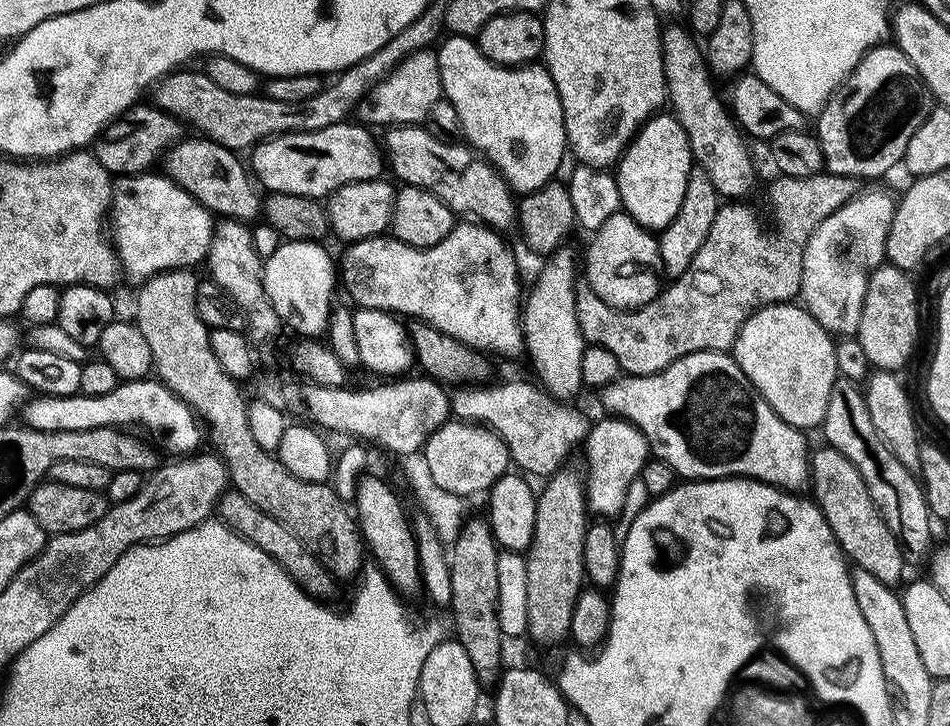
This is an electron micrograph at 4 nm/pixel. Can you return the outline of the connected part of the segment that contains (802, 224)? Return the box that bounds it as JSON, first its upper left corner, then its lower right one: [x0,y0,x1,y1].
[578,174,858,376]

